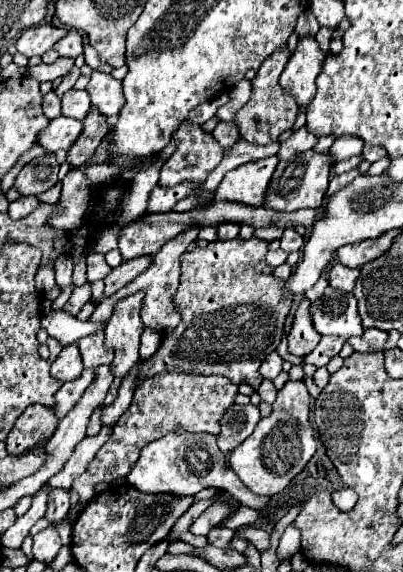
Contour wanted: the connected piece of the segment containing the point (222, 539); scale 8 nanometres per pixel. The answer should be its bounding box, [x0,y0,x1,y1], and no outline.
[207,529,235,549]

